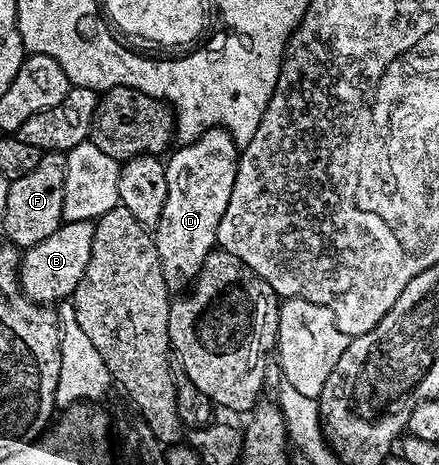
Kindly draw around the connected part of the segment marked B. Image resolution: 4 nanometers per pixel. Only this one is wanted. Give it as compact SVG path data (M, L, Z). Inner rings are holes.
M64 221L49 239L41 239L41 243L26 249L19 259L19 287L23 296L48 307L66 302L74 294L77 283L81 283L85 267L89 267L94 230L94 221Z

